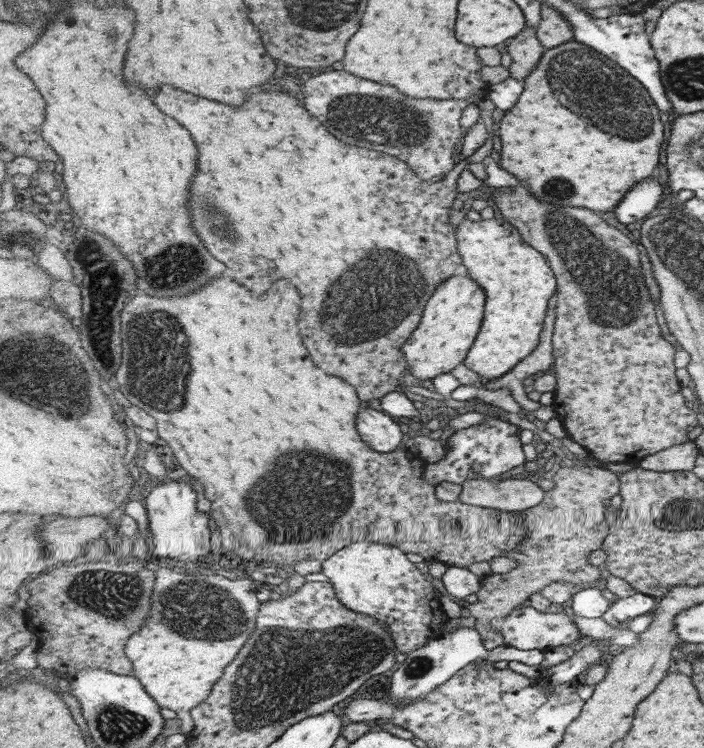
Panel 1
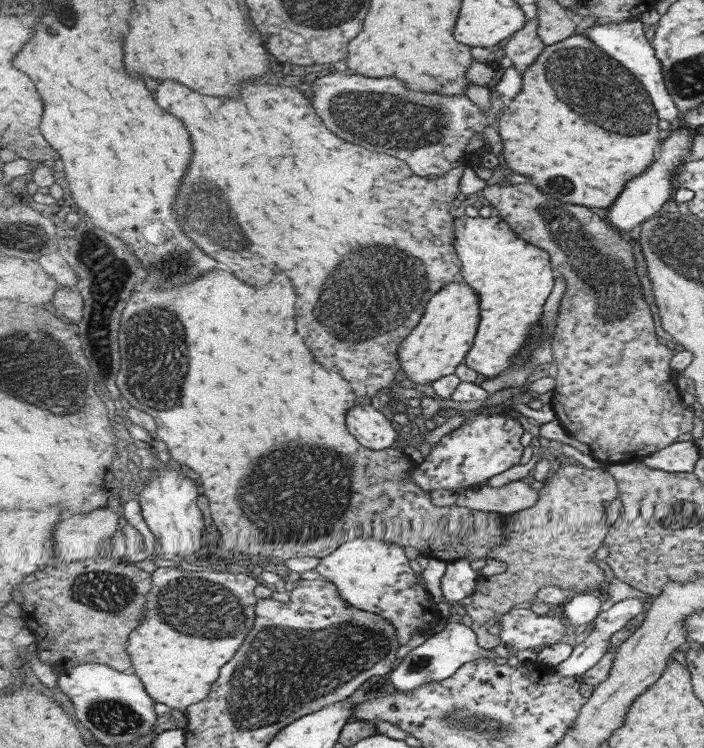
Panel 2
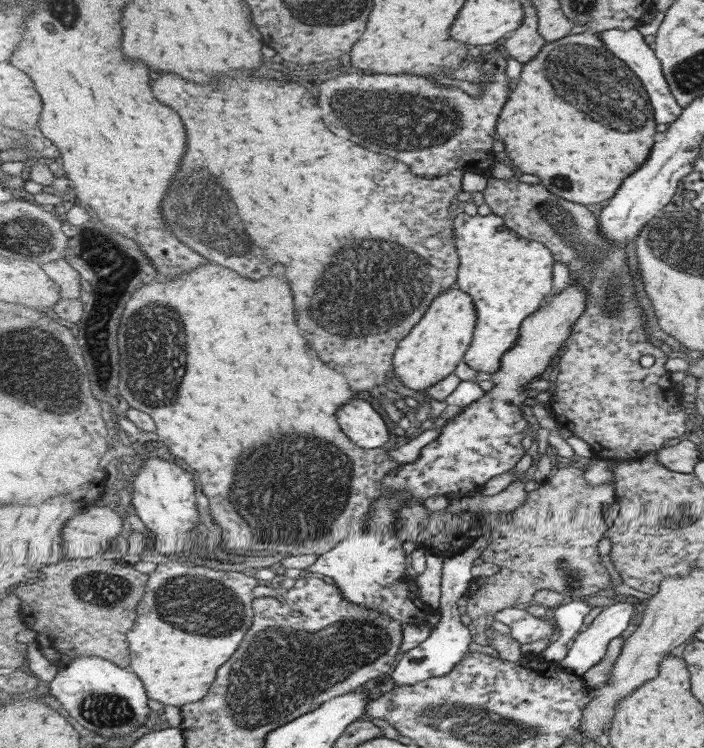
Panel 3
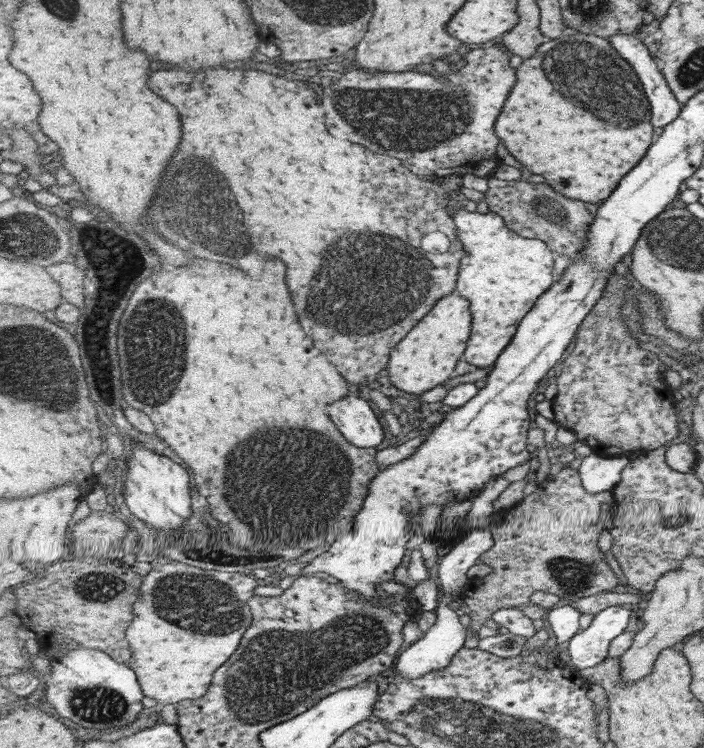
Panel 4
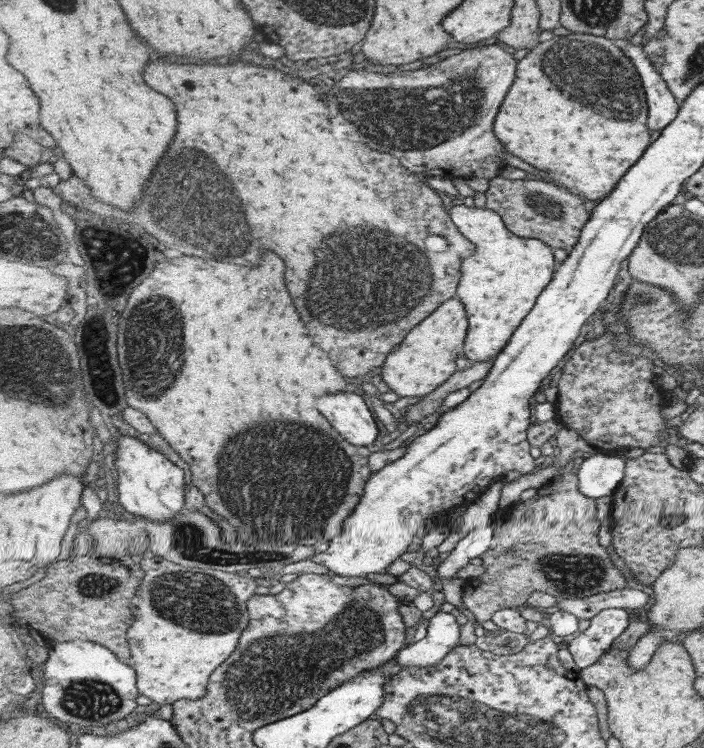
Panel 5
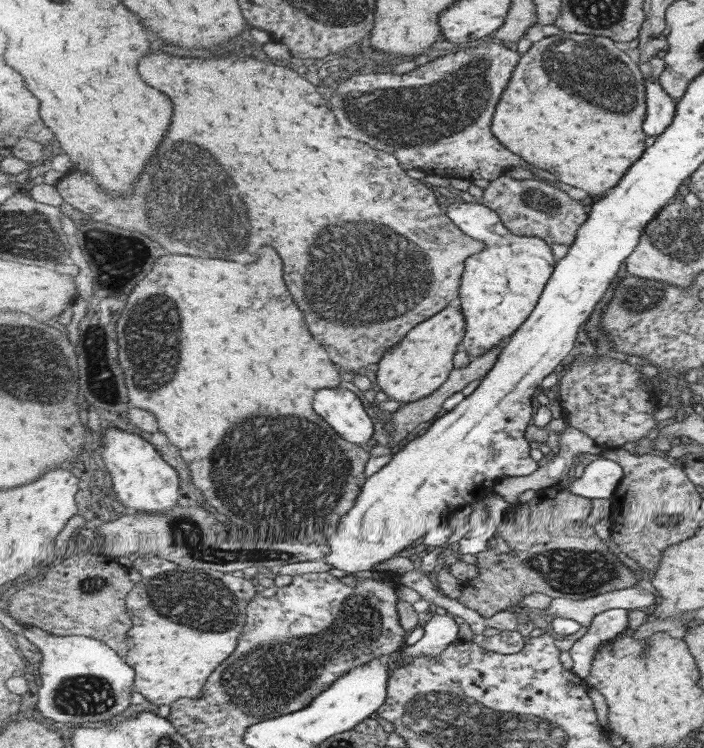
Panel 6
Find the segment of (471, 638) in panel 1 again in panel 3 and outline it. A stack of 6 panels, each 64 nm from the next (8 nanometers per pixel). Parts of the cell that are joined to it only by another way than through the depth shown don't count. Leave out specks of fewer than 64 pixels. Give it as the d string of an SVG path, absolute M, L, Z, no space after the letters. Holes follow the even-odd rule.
M489 534L479 536L479 540L475 540L471 544L471 548L463 548L463 552L457 552L455 556L444 558L443 576L442 576L442 598L439 606L441 618L439 622L432 627L429 638L419 644L417 648L401 654L398 663L392 673L395 685L419 684L425 680L440 678L447 676L455 667L474 652L471 650L473 644L473 632L469 626L465 626L461 622L461 614L465 611L460 606L459 600L466 598L469 594L472 583L474 582L473 567L475 560L479 558L482 550L490 543Z

